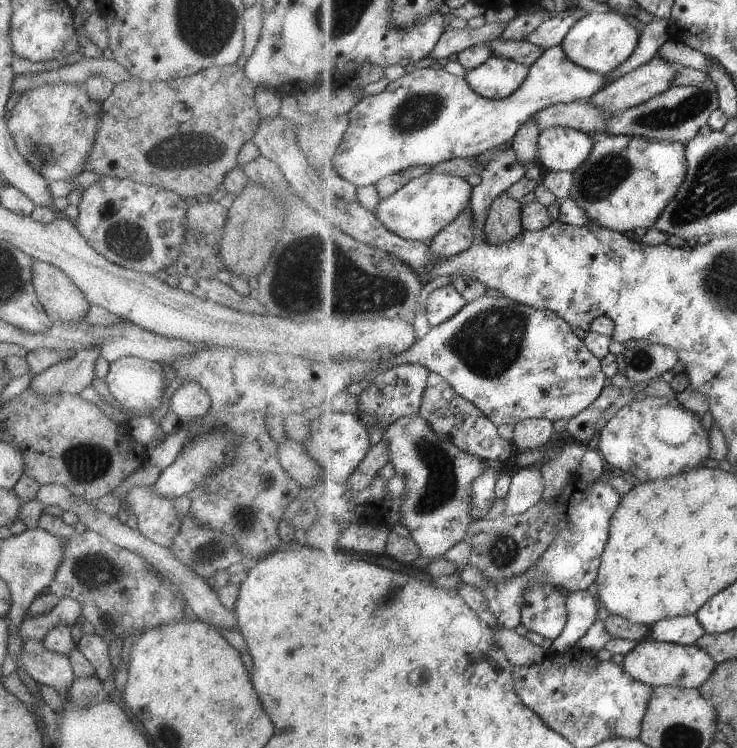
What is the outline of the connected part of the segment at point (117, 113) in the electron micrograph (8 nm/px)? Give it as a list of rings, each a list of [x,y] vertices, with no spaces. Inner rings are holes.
[[[236,63],[210,67],[195,75],[171,81],[146,82],[132,77],[114,85],[112,94],[101,102],[101,119],[83,170],[100,176],[130,179],[134,182],[158,185],[174,191],[187,200],[196,195],[212,195],[222,188],[226,174],[239,166],[239,150],[253,140],[261,116],[254,96],[256,87],[248,80],[245,70]]]

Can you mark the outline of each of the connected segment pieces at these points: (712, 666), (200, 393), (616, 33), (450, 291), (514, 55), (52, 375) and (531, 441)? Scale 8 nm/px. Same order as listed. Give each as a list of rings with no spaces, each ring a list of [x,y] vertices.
[[[655,638],[641,642],[631,650],[622,665],[634,678],[655,687],[672,685],[695,689],[700,689],[706,684],[719,666],[717,660],[701,646],[665,643]]]
[[[186,380],[170,398],[169,408],[180,420],[200,419],[207,416],[211,407],[211,396],[196,381]]]
[[[620,11],[593,12],[585,16],[563,42],[563,47],[572,62],[584,68],[610,75],[620,68],[640,46],[640,30]]]
[[[453,286],[436,289],[428,298],[430,326],[433,328],[454,318],[468,303],[469,300]]]
[[[498,37],[491,43],[491,49],[497,57],[512,59],[516,62],[533,67],[540,57],[546,52],[544,47],[531,43],[530,41],[519,41],[516,39],[503,39]]]
[[[98,346],[78,351],[69,359],[34,374],[29,388],[39,395],[79,394],[94,382],[94,363],[100,355]]]
[[[531,418],[517,424],[514,443],[520,451],[544,448],[556,434],[553,419]]]

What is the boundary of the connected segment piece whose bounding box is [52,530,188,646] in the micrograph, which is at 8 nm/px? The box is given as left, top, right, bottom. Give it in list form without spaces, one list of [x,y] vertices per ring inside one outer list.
[[[86,530],[81,536],[78,536],[78,538],[65,538],[64,558],[59,569],[56,571],[52,590],[56,591],[62,597],[72,597],[76,602],[79,602],[83,612],[82,618],[85,618],[88,622],[92,623],[92,626],[95,626],[95,633],[108,646],[112,641],[118,641],[119,639],[125,640],[126,637],[131,638],[132,634],[137,635],[136,632],[144,632],[156,626],[188,619],[185,611],[185,607],[188,606],[188,604],[184,598],[183,592],[180,592],[180,589],[166,575],[156,570],[154,566],[137,552],[115,545],[111,540],[108,540],[105,536],[98,534],[96,531]]]

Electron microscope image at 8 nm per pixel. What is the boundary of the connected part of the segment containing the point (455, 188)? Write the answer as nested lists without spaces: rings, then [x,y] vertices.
[[[428,173],[412,179],[393,197],[381,199],[376,216],[401,237],[430,243],[467,209],[474,192],[475,186],[460,175]]]

